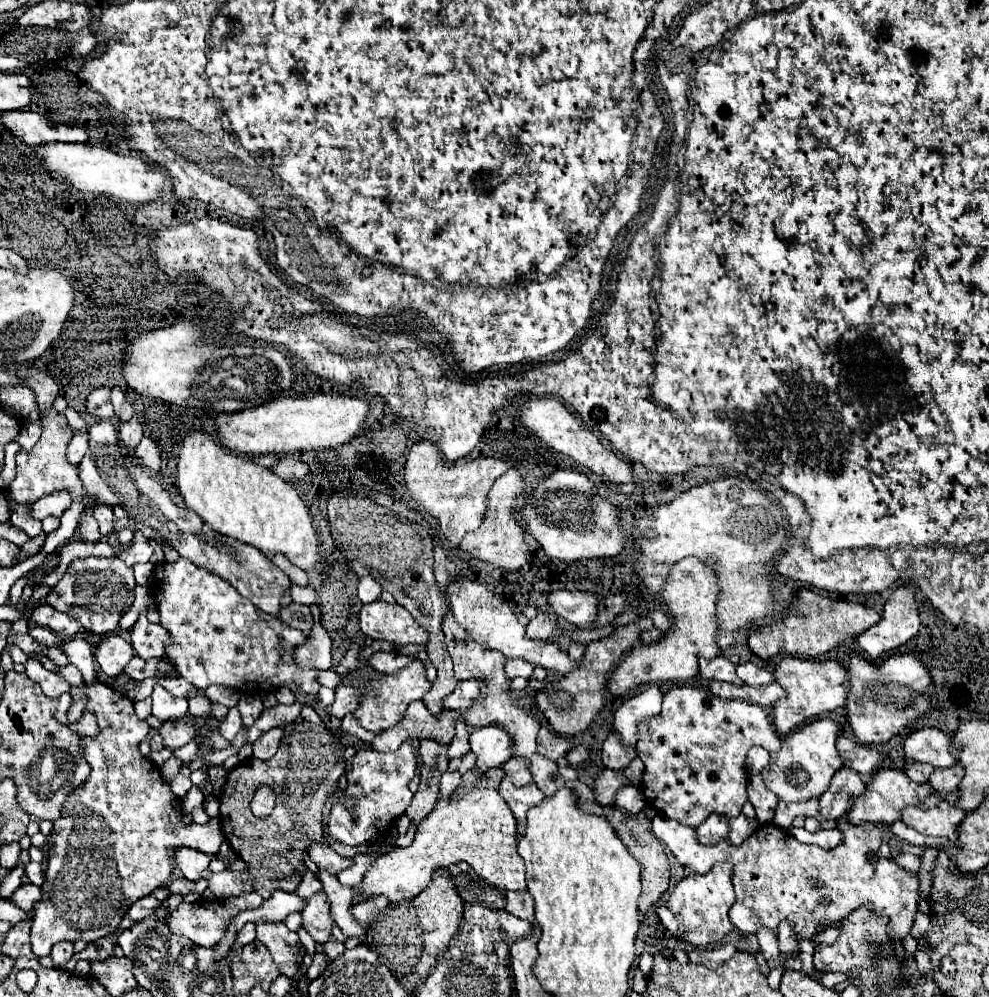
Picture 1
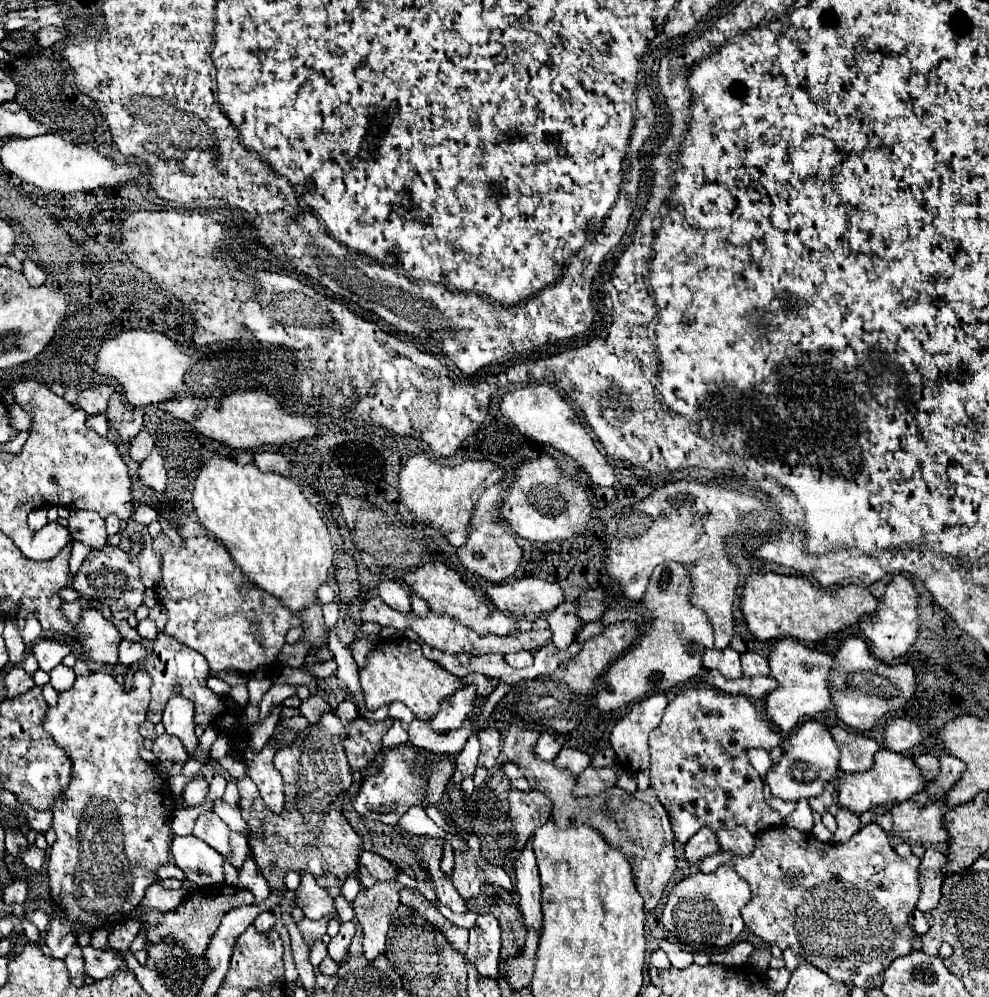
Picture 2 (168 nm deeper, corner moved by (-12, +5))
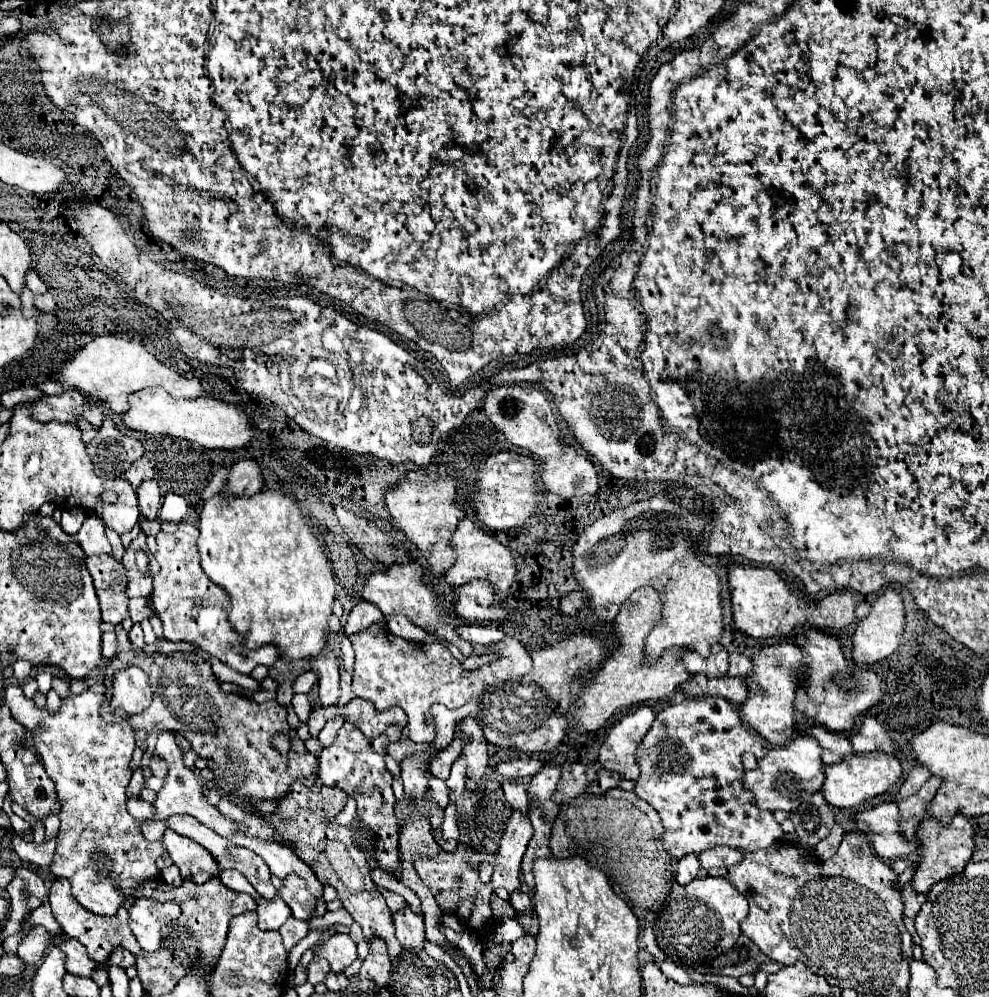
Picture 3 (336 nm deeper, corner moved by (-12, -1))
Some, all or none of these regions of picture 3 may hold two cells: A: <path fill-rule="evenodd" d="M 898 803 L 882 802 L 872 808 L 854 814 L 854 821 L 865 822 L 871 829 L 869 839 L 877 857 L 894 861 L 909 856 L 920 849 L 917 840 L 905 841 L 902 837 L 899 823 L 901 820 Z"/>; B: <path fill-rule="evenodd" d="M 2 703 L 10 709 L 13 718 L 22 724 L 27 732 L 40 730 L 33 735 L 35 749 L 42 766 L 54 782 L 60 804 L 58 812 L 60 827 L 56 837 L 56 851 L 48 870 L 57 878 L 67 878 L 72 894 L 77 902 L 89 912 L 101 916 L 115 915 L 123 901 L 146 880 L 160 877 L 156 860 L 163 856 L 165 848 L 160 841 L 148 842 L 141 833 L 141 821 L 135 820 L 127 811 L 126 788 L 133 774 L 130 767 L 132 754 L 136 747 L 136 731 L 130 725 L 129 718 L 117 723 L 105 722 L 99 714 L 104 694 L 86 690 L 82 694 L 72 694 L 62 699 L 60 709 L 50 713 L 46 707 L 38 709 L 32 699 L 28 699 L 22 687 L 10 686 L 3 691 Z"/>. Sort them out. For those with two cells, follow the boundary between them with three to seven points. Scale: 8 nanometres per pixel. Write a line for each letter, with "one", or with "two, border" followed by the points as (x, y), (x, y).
A: one
B: one

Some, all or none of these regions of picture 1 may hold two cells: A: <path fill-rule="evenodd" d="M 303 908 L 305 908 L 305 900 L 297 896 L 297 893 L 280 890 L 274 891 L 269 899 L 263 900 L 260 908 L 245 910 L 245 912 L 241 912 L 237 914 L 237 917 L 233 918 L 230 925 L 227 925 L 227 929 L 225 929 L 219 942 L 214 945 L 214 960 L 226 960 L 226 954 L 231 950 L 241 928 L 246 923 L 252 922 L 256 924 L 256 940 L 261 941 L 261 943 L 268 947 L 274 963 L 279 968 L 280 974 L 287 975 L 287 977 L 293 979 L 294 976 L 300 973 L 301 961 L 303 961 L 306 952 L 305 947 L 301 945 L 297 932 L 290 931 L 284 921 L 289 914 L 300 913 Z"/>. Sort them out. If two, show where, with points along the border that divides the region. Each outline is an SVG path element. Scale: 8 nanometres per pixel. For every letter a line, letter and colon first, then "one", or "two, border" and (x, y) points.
A: two, border (283, 922), (281, 920), (271, 922), (259, 921), (256, 924)

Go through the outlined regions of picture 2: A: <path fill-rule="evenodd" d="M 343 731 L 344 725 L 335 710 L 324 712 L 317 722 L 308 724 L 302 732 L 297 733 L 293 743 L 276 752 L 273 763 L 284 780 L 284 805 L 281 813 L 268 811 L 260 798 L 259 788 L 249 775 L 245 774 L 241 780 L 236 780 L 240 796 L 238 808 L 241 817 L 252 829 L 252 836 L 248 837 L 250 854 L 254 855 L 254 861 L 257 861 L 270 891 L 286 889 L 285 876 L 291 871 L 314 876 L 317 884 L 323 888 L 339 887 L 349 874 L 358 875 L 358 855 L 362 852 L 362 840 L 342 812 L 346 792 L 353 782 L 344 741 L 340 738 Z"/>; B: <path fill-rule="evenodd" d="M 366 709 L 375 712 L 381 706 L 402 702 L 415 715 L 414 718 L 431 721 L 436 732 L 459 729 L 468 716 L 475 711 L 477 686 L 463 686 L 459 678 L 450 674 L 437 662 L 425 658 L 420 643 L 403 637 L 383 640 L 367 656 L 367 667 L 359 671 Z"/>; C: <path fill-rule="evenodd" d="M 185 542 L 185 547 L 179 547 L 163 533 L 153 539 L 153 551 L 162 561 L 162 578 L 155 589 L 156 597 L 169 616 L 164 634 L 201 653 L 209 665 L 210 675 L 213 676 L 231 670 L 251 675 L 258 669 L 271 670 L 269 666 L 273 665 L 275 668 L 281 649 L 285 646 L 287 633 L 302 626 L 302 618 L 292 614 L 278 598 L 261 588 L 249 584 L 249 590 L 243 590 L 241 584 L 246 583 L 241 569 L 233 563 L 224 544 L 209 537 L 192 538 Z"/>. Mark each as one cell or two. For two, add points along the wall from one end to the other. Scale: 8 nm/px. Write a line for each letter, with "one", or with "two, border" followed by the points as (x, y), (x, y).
A: one
B: two, border (462, 686), (447, 695), (439, 703), (436, 714), (431, 720)
C: one

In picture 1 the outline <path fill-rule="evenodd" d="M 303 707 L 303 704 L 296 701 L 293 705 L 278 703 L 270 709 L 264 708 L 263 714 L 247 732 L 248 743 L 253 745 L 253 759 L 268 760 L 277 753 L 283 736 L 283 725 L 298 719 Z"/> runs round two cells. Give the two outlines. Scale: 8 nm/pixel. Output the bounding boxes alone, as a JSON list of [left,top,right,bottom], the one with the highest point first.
[[248,701,303,743],[252,725,283,760]]

